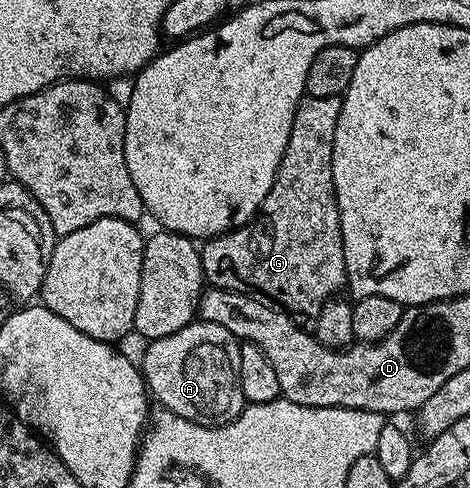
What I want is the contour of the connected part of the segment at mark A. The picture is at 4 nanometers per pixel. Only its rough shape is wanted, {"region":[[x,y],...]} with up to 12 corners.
{"region":[[199,319],[146,344],[143,382],[206,427],[245,410],[240,340]]}

